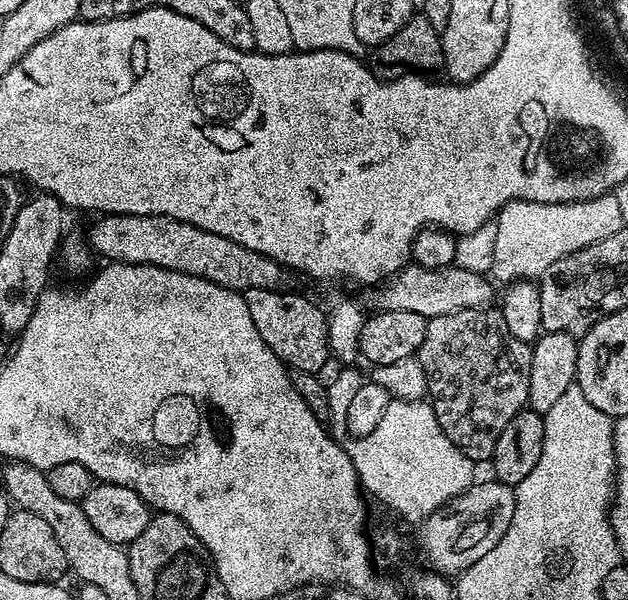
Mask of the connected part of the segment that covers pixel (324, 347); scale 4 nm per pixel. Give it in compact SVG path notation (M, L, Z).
M249 288L243 293L249 306L249 318L257 326L257 334L265 338L265 346L277 354L277 358L288 369L297 372L319 373L321 366L331 356L331 345L327 338L328 313L323 312L307 296L295 292L283 292L273 288Z

